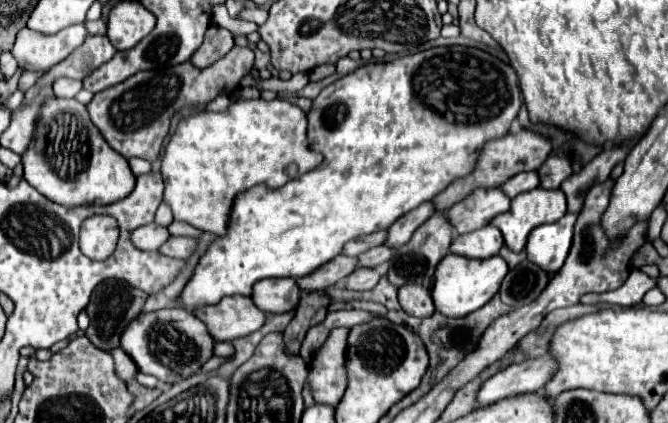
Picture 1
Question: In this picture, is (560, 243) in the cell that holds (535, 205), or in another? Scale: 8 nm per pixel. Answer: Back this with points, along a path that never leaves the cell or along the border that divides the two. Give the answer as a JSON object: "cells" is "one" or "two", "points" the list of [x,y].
{"cells":"two","points":[[525,251],[528,236],[530,232],[534,231],[534,228],[542,226],[542,224],[557,222],[567,213]]}

